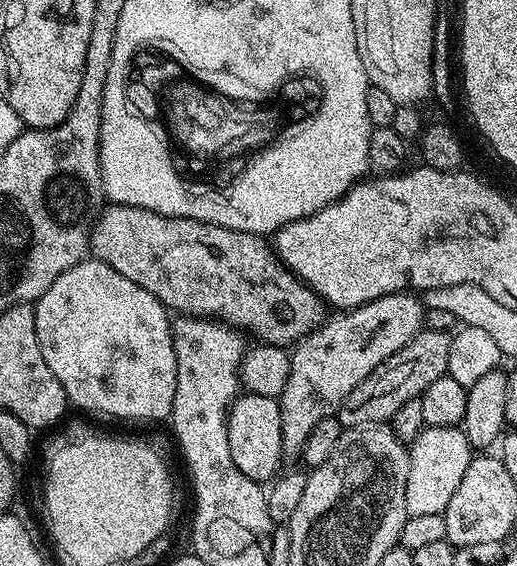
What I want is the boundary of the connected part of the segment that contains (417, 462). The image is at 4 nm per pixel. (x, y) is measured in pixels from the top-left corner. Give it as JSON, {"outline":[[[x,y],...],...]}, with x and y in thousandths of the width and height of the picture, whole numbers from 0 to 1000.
{"outline":[[[820,754],[809,765],[809,774],[791,781],[789,799],[793,816],[781,860],[787,908],[803,913],[861,906],[867,882],[882,875],[882,860],[890,860],[890,846],[897,846],[897,832],[905,832],[905,818],[913,806],[901,767],[886,754]]]}

